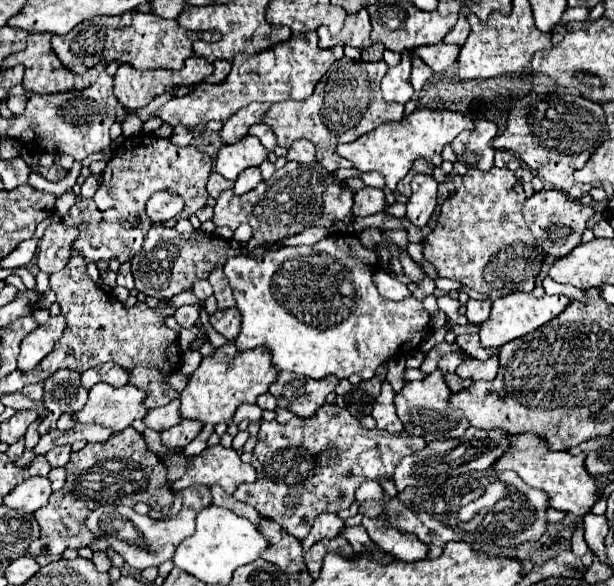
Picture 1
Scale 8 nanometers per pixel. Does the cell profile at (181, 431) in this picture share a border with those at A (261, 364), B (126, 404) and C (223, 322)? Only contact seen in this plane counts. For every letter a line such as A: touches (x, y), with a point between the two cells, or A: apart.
A: touches (193, 420)
B: apart
C: apart

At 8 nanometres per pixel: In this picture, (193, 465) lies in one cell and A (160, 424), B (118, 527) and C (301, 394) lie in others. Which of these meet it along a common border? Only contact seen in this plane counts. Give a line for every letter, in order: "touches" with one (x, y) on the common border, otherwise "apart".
A: apart
B: touches (191, 485)
C: apart

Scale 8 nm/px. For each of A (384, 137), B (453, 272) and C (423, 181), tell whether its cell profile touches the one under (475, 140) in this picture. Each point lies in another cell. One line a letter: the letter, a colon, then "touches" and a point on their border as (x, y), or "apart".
A: touches (456, 136)
B: touches (480, 168)
C: apart

